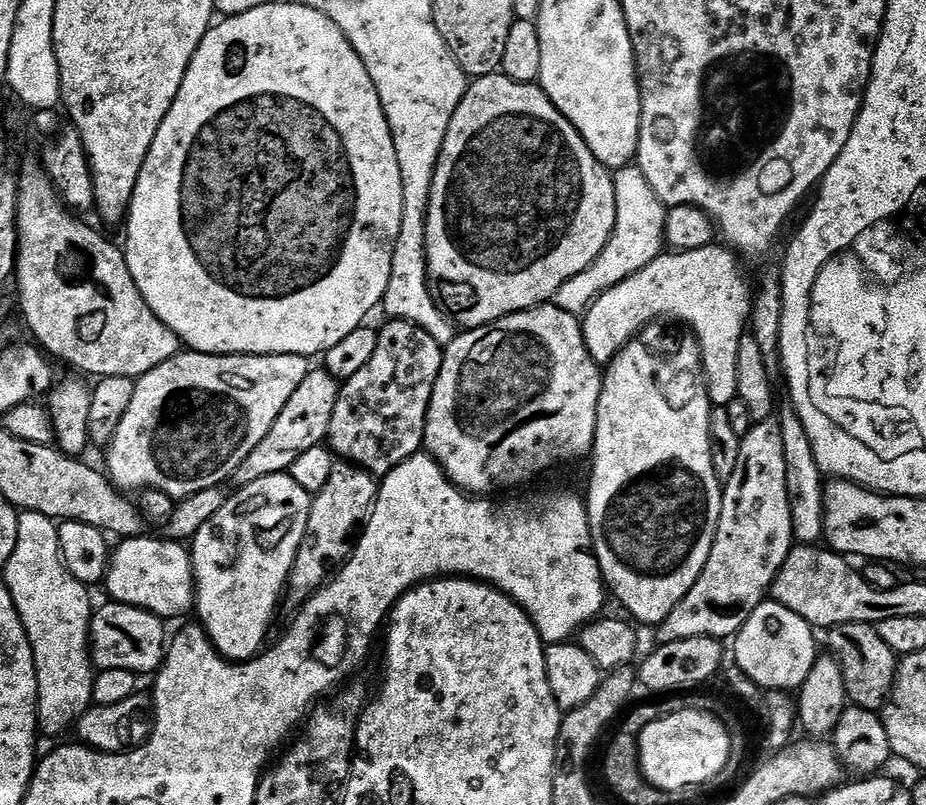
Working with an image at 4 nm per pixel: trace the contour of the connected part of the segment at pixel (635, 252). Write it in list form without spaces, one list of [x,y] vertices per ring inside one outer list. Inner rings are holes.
[[[629,166],[615,173],[616,181],[616,226],[608,245],[602,250],[596,261],[582,274],[570,278],[558,289],[554,297],[556,307],[570,314],[583,317],[588,305],[606,290],[618,286],[626,278],[630,278],[642,266],[654,262],[666,248],[664,226],[666,205],[654,194],[650,182],[640,173],[639,167]]]

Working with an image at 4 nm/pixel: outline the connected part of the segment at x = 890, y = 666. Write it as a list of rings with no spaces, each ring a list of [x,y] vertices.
[[[843,624],[841,628],[831,629],[827,633],[831,655],[840,663],[840,669],[846,682],[849,701],[853,705],[873,710],[883,709],[887,699],[892,695],[896,684],[898,657],[886,642],[876,633],[870,624]]]

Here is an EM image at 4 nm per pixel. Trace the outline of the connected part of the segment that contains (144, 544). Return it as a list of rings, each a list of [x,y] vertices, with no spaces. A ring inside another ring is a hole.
[[[148,534],[121,539],[111,553],[106,585],[113,601],[144,608],[155,616],[169,618],[191,613],[196,599],[196,578],[192,574],[192,557],[183,543],[169,538],[151,540]]]

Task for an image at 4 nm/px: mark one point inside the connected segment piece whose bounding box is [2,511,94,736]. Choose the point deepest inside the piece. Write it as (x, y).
(55, 610)

